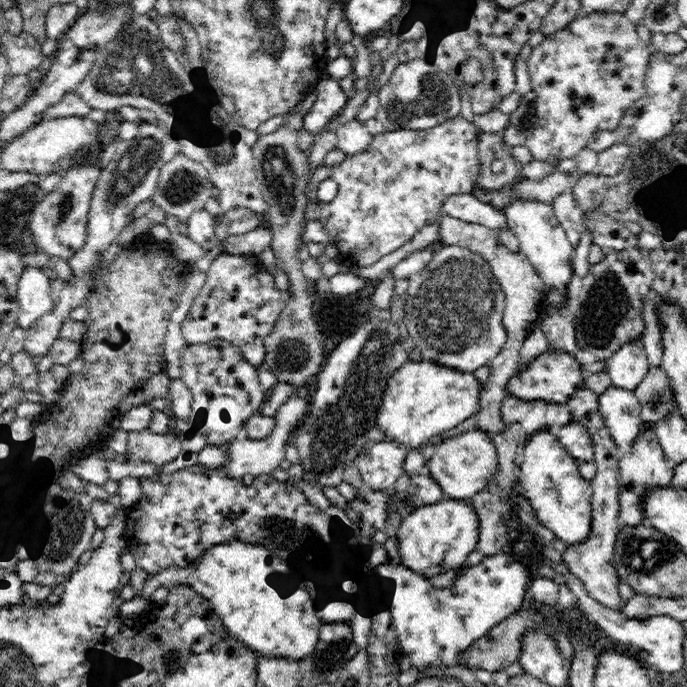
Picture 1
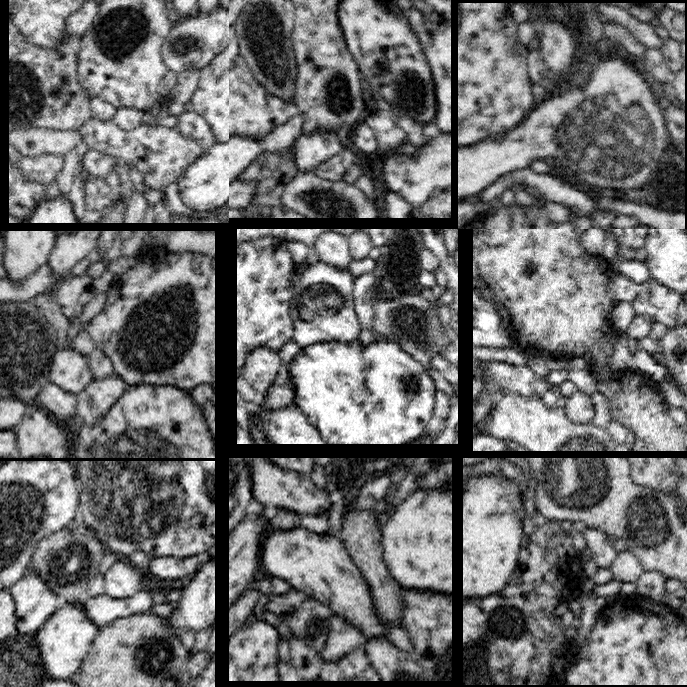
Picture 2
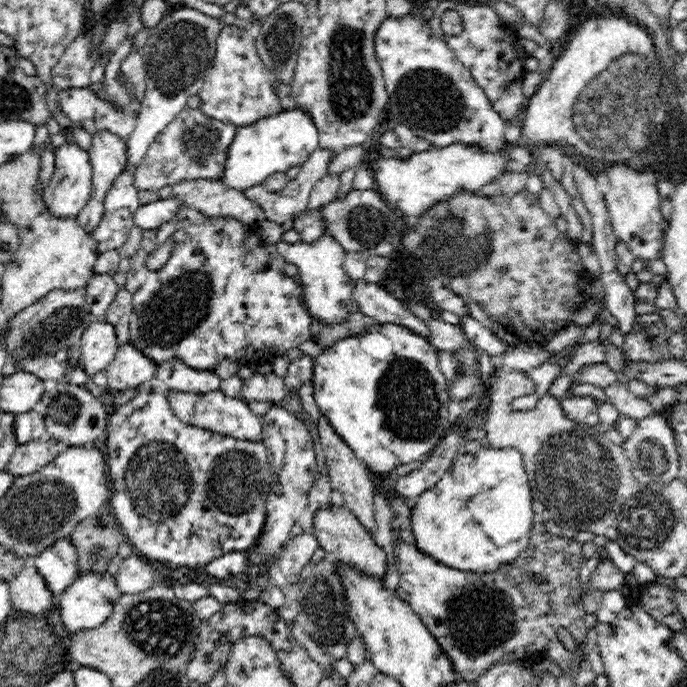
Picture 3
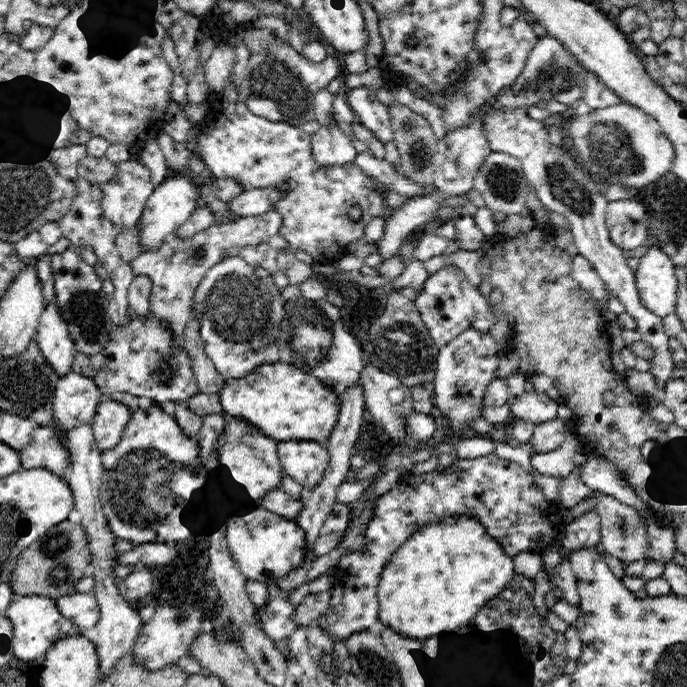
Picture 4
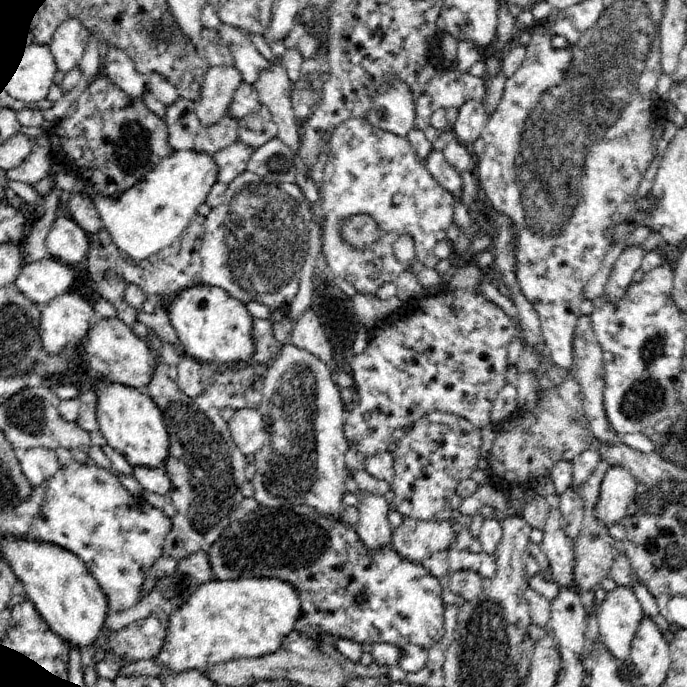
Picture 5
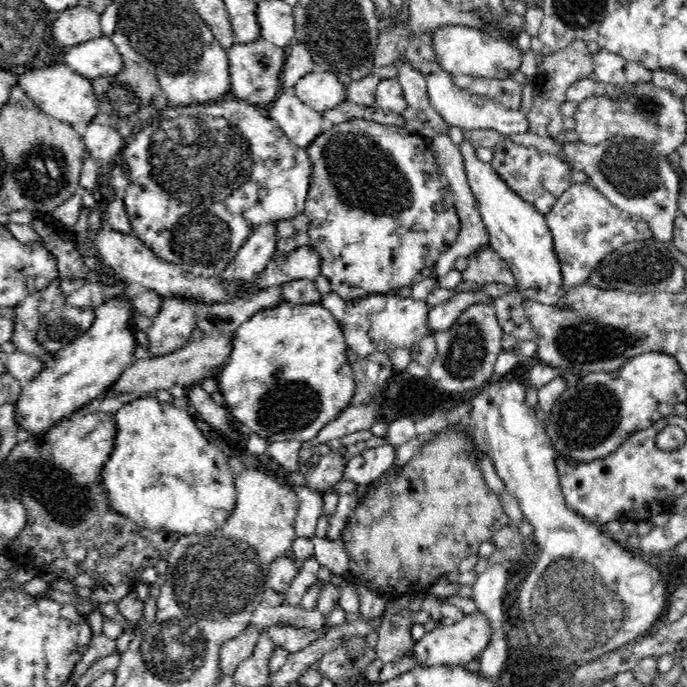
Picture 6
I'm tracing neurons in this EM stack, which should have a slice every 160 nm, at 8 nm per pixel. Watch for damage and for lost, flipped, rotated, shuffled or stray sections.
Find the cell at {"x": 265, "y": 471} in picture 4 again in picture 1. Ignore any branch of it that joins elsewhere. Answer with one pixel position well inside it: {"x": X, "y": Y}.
{"x": 462, "y": 465}

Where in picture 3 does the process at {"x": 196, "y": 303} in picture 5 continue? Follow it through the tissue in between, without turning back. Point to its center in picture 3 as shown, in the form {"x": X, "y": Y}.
{"x": 383, "y": 392}

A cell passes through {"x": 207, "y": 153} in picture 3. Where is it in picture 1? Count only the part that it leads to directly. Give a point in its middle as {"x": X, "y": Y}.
{"x": 567, "y": 215}

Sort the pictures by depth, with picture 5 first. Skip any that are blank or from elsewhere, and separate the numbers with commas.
5, 1, 4, 2, 6, 3

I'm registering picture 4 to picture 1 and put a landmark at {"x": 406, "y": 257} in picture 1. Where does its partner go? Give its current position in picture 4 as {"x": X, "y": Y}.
{"x": 280, "y": 257}

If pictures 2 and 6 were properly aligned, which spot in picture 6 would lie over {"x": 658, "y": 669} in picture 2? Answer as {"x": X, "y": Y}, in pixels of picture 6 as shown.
{"x": 24, "y": 663}

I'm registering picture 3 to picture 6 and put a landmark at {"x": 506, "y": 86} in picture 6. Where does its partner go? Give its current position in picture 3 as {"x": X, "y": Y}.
{"x": 91, "y": 174}

